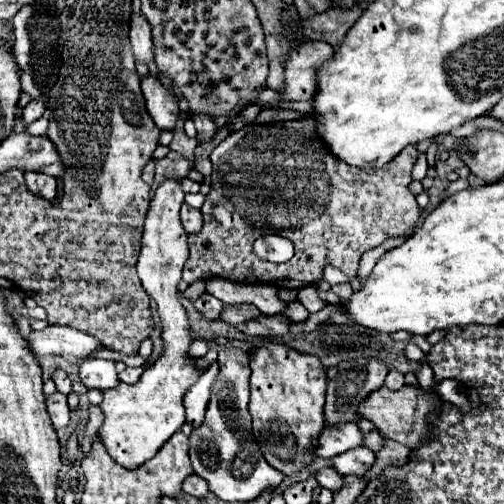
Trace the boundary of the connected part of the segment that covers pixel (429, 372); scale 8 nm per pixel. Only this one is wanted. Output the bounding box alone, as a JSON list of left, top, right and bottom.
[415,365,433,387]

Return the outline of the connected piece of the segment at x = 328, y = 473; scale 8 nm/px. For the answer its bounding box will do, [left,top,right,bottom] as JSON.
[315,467,343,491]

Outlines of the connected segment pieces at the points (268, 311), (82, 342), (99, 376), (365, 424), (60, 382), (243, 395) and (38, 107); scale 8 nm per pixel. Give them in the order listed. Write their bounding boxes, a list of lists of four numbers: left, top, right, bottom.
[[205,281,287,315],[29,325,103,363],[79,359,119,389],[357,419,383,451],[51,371,71,395],[189,349,283,503],[21,97,45,125]]

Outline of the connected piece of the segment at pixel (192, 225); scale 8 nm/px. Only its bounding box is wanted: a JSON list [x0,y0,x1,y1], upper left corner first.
[181,203,203,233]

